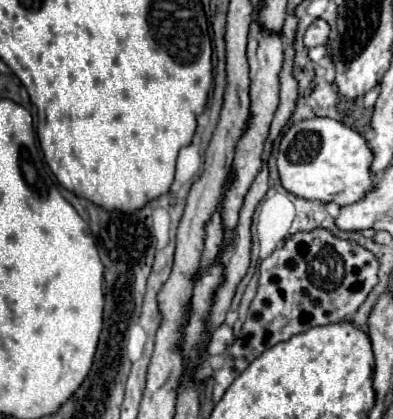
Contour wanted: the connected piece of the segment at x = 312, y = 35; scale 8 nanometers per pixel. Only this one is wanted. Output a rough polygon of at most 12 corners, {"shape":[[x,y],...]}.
{"shape":[[324,19],[308,27],[304,45],[308,49],[326,45],[330,25]]}

